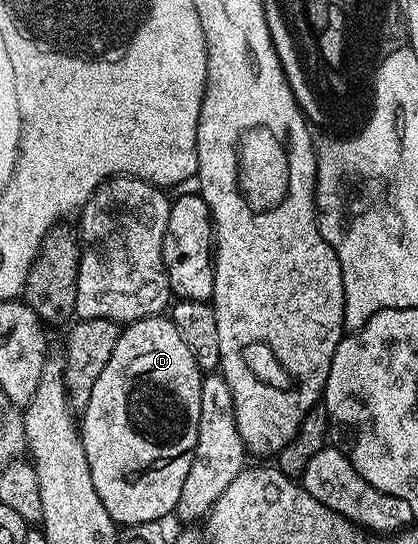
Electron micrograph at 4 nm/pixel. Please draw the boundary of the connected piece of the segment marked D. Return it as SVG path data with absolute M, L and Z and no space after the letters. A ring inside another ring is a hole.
M167 315L147 316L127 325L118 338L118 346L114 346L114 354L110 354L110 362L106 362L106 370L98 374L98 382L94 382L94 390L90 390L90 402L82 410L82 419L78 427L82 446L86 450L86 462L90 462L90 478L94 478L94 490L98 490L98 498L102 498L102 506L106 506L106 514L117 526L131 526L142 522L160 522L163 516L172 516L178 506L178 498L182 494L182 486L186 482L186 474L190 474L190 462L194 462L194 446L198 442L198 414L202 414L202 382L204 376L194 362L194 354L190 354L190 346L182 342L182 334L174 326Z

